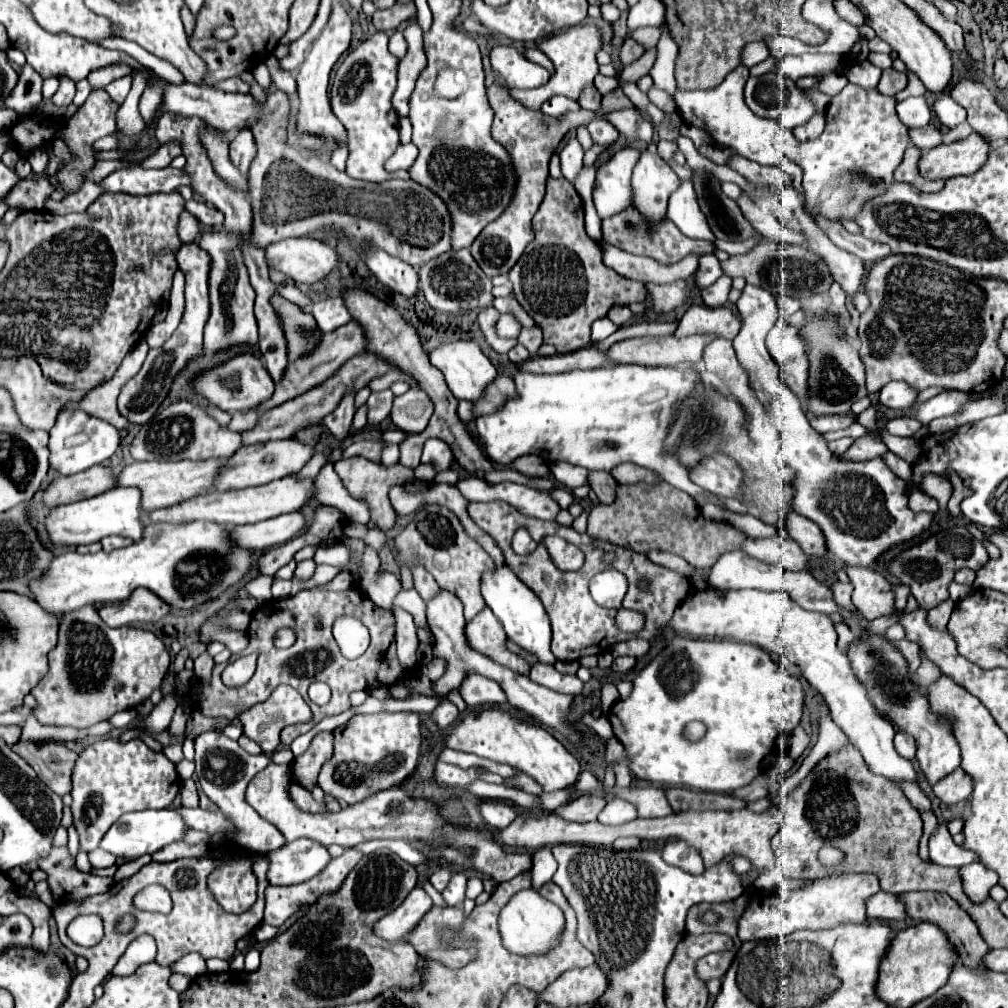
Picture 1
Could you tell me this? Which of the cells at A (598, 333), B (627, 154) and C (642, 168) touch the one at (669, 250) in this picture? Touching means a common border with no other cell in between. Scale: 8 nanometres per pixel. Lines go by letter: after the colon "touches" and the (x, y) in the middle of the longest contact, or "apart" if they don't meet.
A: apart
B: touches (616, 213)
C: touches (646, 219)

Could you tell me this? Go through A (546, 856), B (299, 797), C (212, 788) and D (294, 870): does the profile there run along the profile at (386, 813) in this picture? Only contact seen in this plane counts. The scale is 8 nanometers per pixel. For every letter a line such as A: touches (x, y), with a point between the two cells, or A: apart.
A: touches (531, 861)
B: touches (297, 806)
C: touches (255, 809)
D: touches (309, 839)

